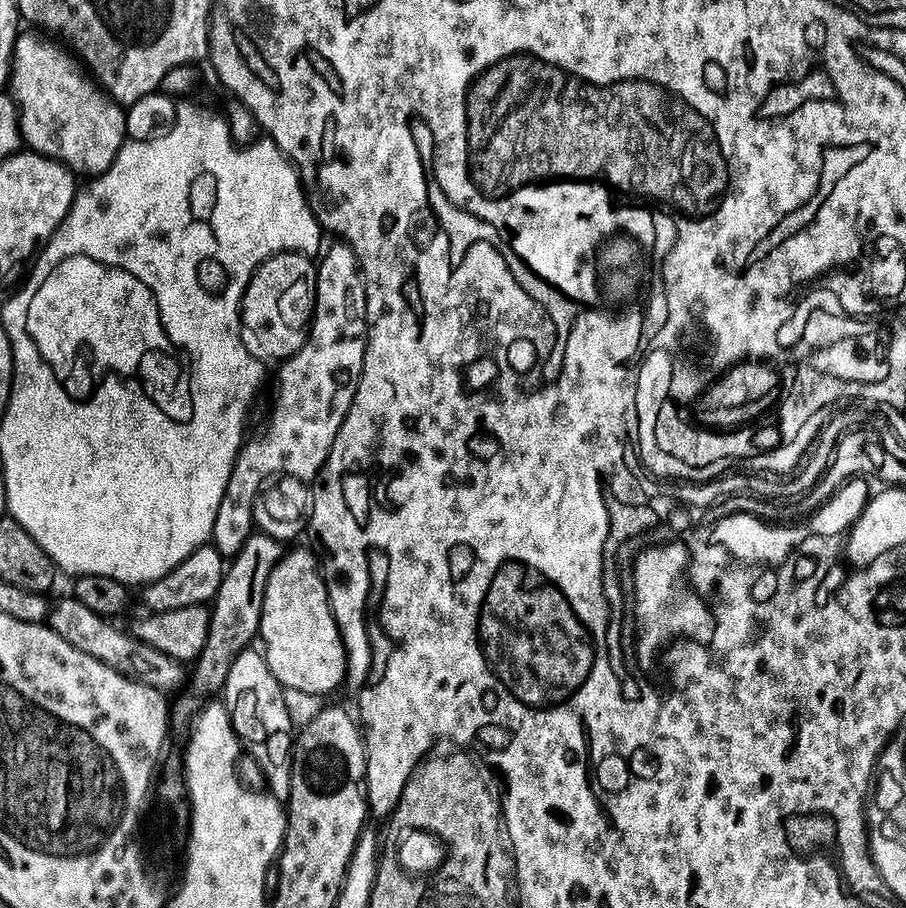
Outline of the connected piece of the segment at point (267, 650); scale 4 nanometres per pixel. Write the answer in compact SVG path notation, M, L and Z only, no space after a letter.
M296 548L293 552L285 551L274 570L270 570L270 578L266 582L262 598L264 612L260 616L258 636L261 641L264 639L262 651L270 666L270 674L278 678L285 690L289 693L301 692L304 696L324 696L327 692L334 691L339 684L345 683L348 658L344 651L344 638L332 613L332 601L328 595L328 586L322 575L317 553L312 552L307 552L304 548Z

